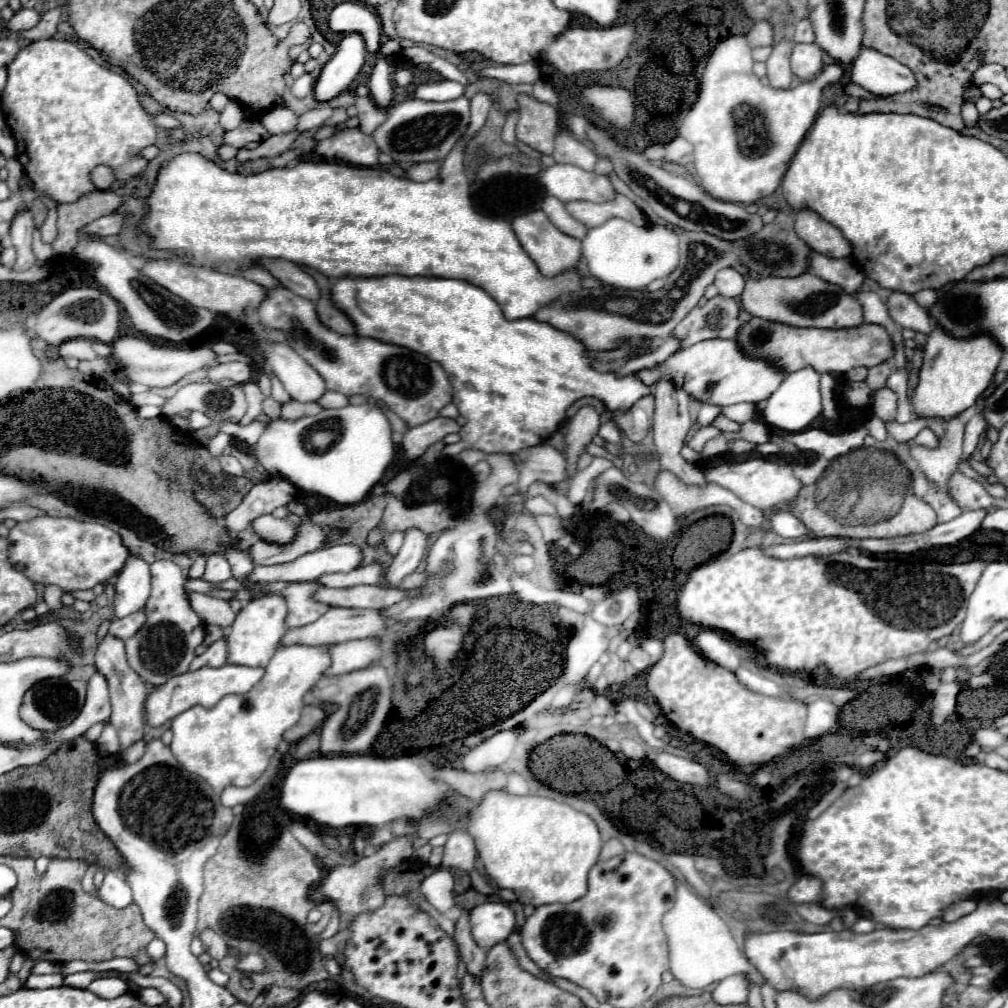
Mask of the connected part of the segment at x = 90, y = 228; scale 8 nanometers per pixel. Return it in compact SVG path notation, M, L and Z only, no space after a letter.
M113 212L109 216L103 216L91 224L87 224L83 228L83 234L91 234L91 236L99 236L99 238L105 238L105 236L111 236L111 234L119 234L123 224L125 224L125 214L121 212Z

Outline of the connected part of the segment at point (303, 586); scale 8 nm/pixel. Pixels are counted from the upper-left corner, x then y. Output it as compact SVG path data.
M297 582L285 588L285 592L281 594L287 600L289 606L289 614L287 614L287 628L297 628L303 624L311 624L315 622L319 616L323 616L323 612L327 612L329 606L325 604L315 604L315 600L311 600L311 592L317 588L319 584L311 584L311 582Z

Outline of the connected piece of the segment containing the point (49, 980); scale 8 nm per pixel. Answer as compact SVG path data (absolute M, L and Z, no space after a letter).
M31 974L27 980L29 988L55 988L63 984L63 976L61 974L47 974L47 976L35 976Z

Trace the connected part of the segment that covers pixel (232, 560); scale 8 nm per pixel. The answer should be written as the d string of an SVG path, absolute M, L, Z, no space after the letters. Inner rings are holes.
M231 546L231 548L225 550L225 556L227 556L229 564L231 564L233 576L235 576L239 582L243 582L243 584L251 584L251 582L247 580L247 576L249 576L249 572L251 572L253 564L251 564L249 556L245 554L245 550L241 550L241 548L237 548L237 546Z

